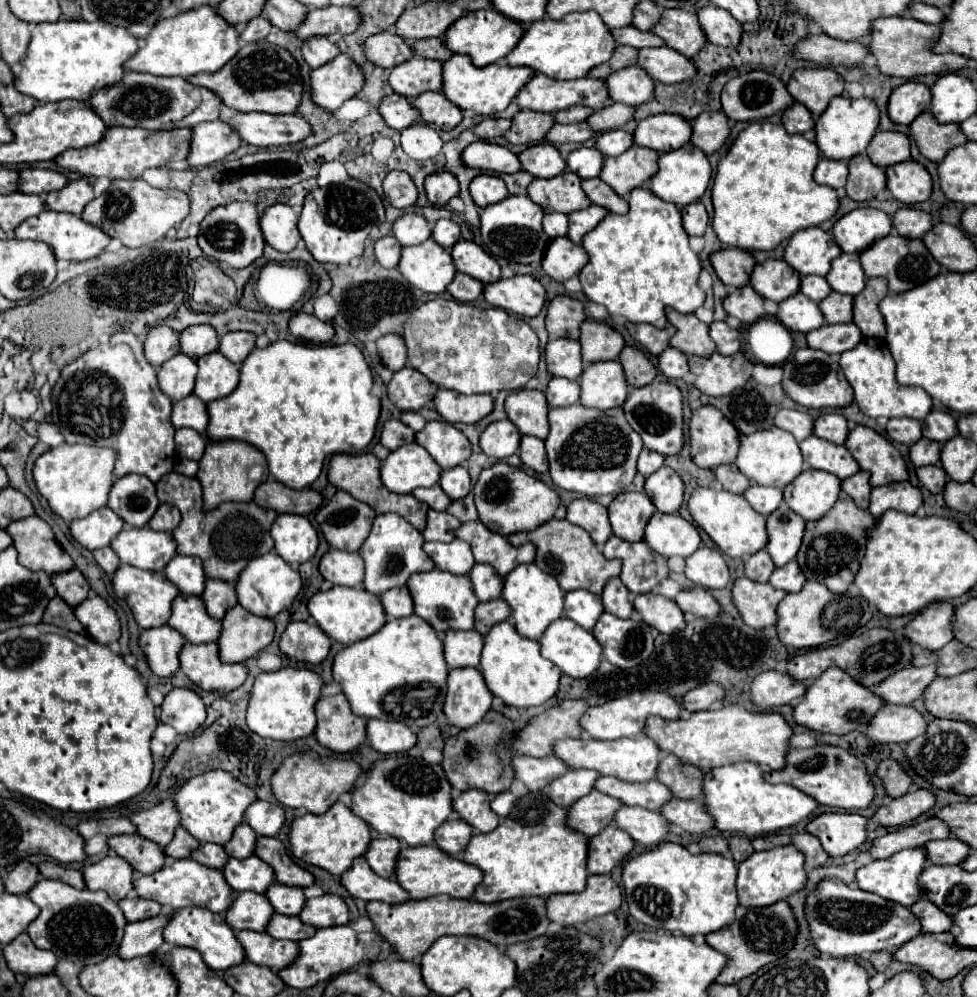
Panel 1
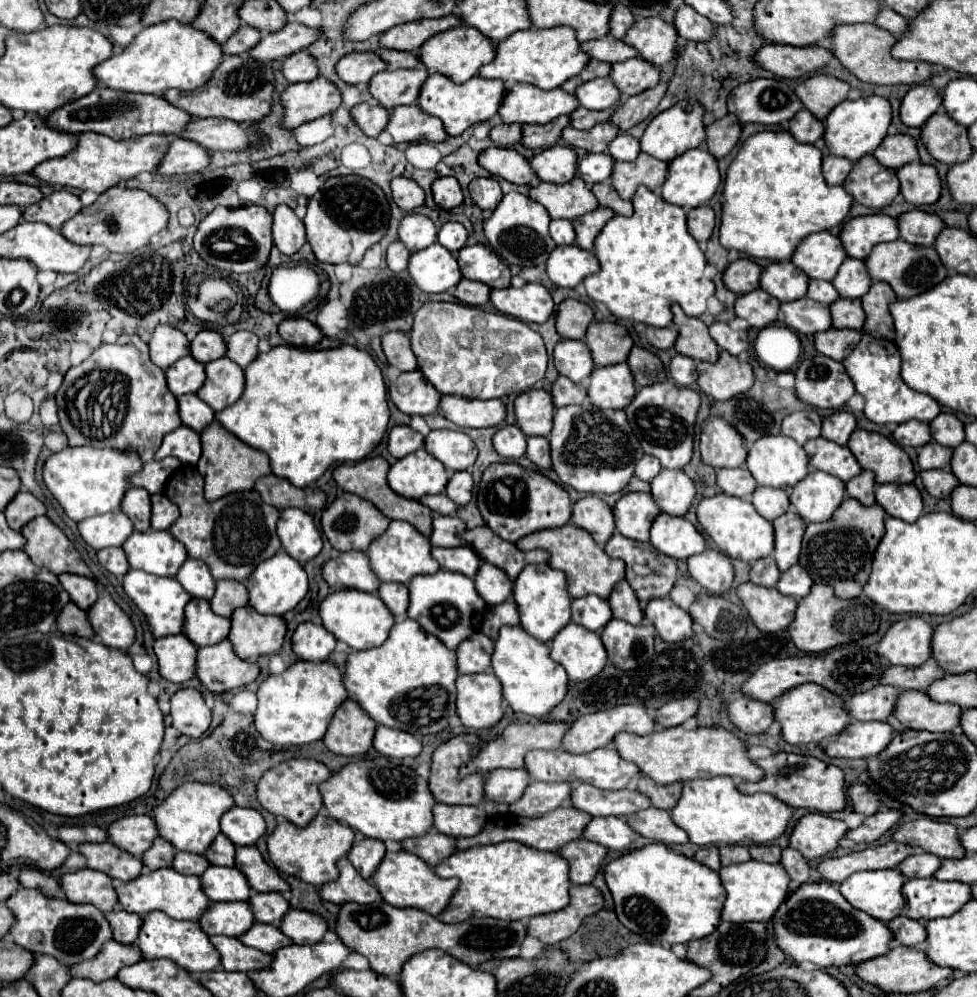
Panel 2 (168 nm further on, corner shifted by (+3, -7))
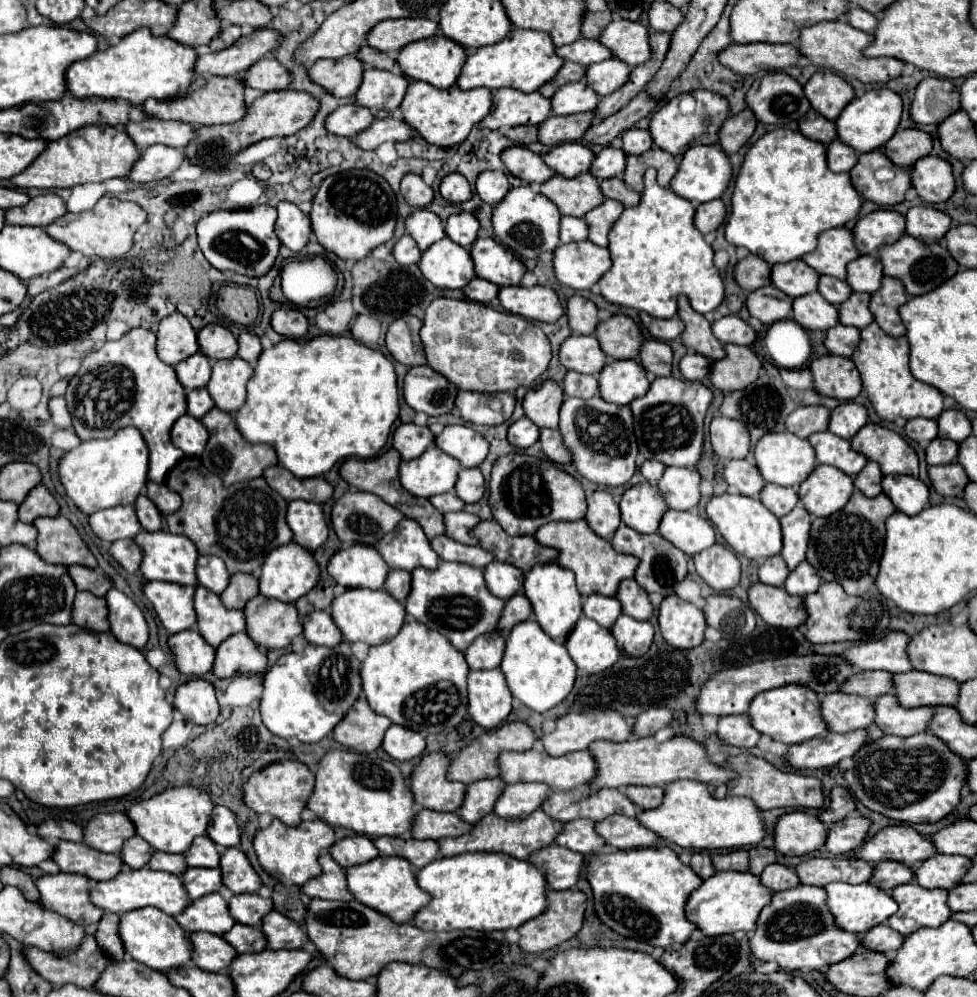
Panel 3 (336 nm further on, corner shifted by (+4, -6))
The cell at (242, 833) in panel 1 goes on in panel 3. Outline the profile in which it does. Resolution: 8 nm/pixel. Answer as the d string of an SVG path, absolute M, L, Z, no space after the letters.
M198 836L192 846L184 852L186 866L190 868L218 868L220 850L208 836Z

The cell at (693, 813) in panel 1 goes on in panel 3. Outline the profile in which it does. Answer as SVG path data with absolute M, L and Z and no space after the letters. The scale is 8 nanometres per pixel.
M612 816L604 822L598 822L596 834L604 838L606 846L614 846L618 850L632 850L632 848L646 848L654 844L658 838L642 828L636 818L624 818L624 816Z

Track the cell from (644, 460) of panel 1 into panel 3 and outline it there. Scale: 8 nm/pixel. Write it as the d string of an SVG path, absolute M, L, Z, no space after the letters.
M644 460L644 464L640 466L640 472L642 472L642 476L644 476L648 482L656 484L656 482L660 480L664 468L666 468L666 466L664 466L662 462L658 462L658 460Z

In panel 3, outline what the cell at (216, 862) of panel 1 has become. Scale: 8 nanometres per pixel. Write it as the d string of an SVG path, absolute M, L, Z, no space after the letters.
M154 852L148 866L152 870L164 870L164 872L170 872L170 874L176 874L180 876L186 868L184 868L184 856L182 854L160 854L160 852Z

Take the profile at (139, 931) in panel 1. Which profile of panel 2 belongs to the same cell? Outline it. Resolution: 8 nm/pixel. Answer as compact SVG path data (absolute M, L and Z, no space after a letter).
M109 941L93 961L79 963L79 967L71 967L71 975L85 979L91 977L93 981L105 981L117 977L117 971L137 961L141 961L141 949L137 945L123 945L117 941Z

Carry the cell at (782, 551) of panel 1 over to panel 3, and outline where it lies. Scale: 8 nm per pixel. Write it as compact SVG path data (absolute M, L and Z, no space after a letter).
M800 504L790 514L780 518L782 534L784 534L784 548L782 548L780 554L788 562L790 570L794 570L804 560L804 556L806 556L810 522L812 522L810 514Z

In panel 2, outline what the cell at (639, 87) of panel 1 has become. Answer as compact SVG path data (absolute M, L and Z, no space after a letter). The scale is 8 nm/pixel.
M609 77L593 79L581 85L581 89L577 89L575 93L577 93L579 105L591 111L603 111L603 109L617 107L617 103L621 103L623 99L623 93L617 89L613 79Z

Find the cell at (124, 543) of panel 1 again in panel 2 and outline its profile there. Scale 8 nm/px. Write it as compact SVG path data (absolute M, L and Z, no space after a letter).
M133 531L121 545L131 569L141 569L159 577L175 577L187 559L185 547L169 531Z

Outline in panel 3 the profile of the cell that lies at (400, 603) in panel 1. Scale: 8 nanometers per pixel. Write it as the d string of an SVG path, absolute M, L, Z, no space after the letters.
M392 570L392 572L388 574L384 586L386 586L386 590L388 590L394 598L398 598L400 602L404 602L406 596L408 596L408 592L410 592L410 582L412 582L410 572L406 572L406 570Z

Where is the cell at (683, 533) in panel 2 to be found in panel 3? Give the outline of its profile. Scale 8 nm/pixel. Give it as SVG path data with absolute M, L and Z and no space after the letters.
M668 510L660 522L660 534L668 538L676 548L694 556L716 542L712 524L690 510Z

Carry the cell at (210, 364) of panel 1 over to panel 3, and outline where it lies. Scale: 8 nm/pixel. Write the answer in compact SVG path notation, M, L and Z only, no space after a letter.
M238 356L232 360L216 360L212 366L212 378L206 386L216 406L230 414L240 410L246 402L246 384L252 374L254 368Z

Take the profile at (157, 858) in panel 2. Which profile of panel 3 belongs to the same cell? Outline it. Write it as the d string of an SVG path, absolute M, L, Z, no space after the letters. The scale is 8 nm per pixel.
M132 836L128 838L128 842L124 842L120 850L120 860L130 868L144 868L148 864L150 854L154 854L154 850L144 842L144 838Z

